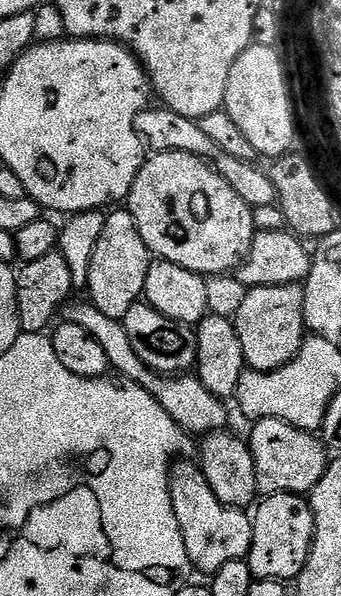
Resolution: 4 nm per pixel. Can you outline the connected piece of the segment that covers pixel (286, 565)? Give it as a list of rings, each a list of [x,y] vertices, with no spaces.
[[[270,495],[255,504],[251,521],[252,544],[246,562],[252,578],[299,580],[308,555],[312,552],[312,538],[316,536],[311,502],[303,495]]]

